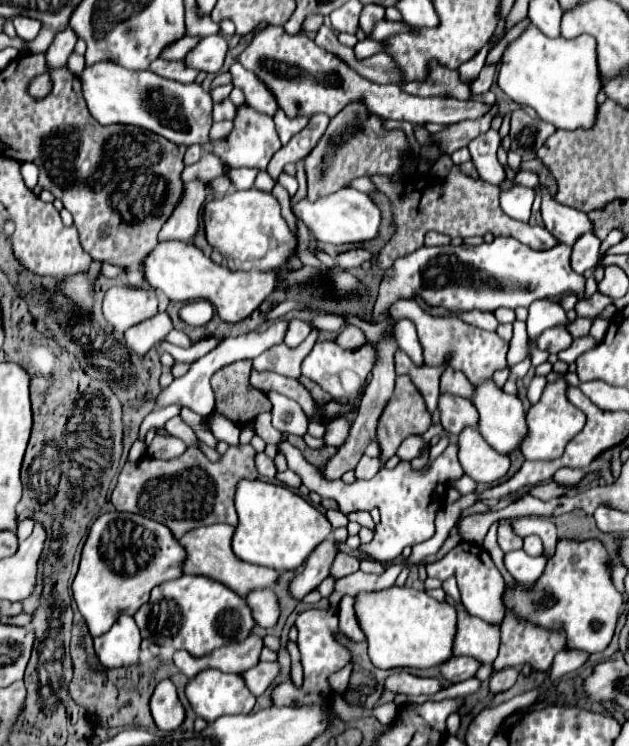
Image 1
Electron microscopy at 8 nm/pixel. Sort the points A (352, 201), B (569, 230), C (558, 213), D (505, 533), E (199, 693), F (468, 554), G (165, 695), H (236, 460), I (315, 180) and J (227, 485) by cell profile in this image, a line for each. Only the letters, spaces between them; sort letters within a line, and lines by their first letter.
A
B C
D
E
F
G
H J
I

